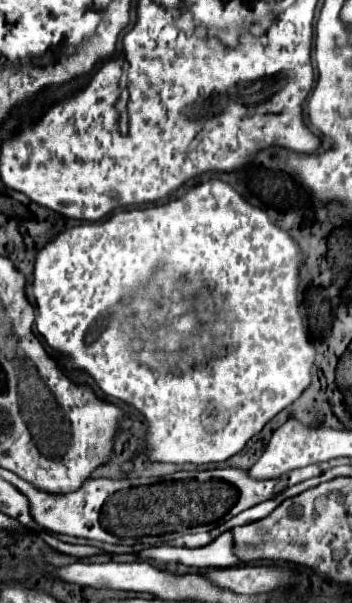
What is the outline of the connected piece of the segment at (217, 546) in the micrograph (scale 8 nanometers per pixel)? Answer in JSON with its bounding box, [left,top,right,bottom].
[142,532,242,568]

